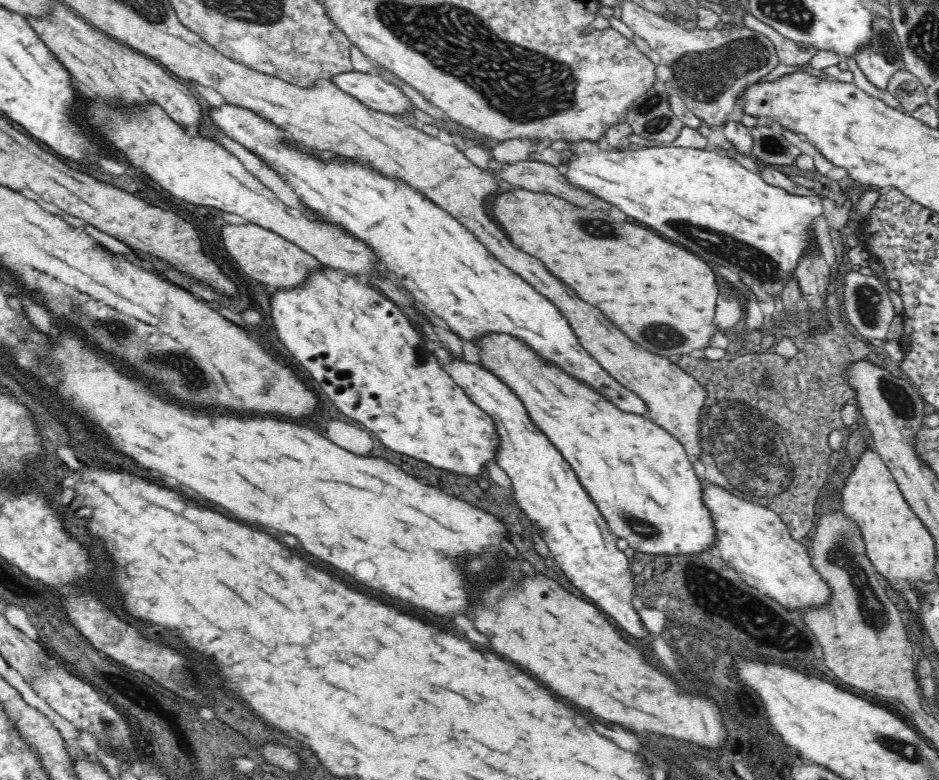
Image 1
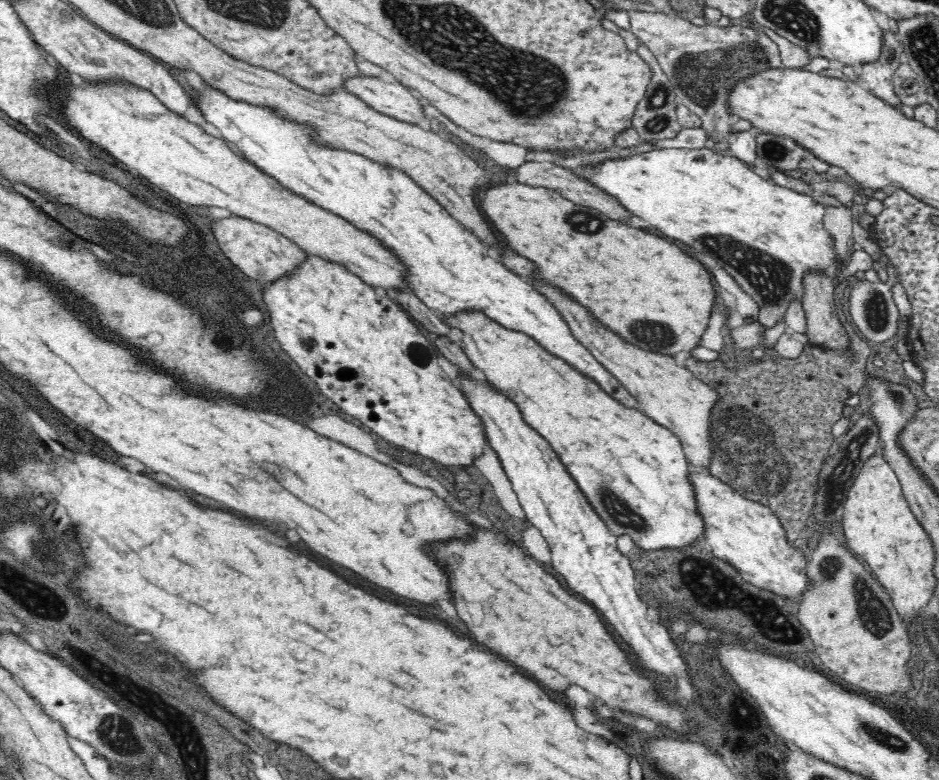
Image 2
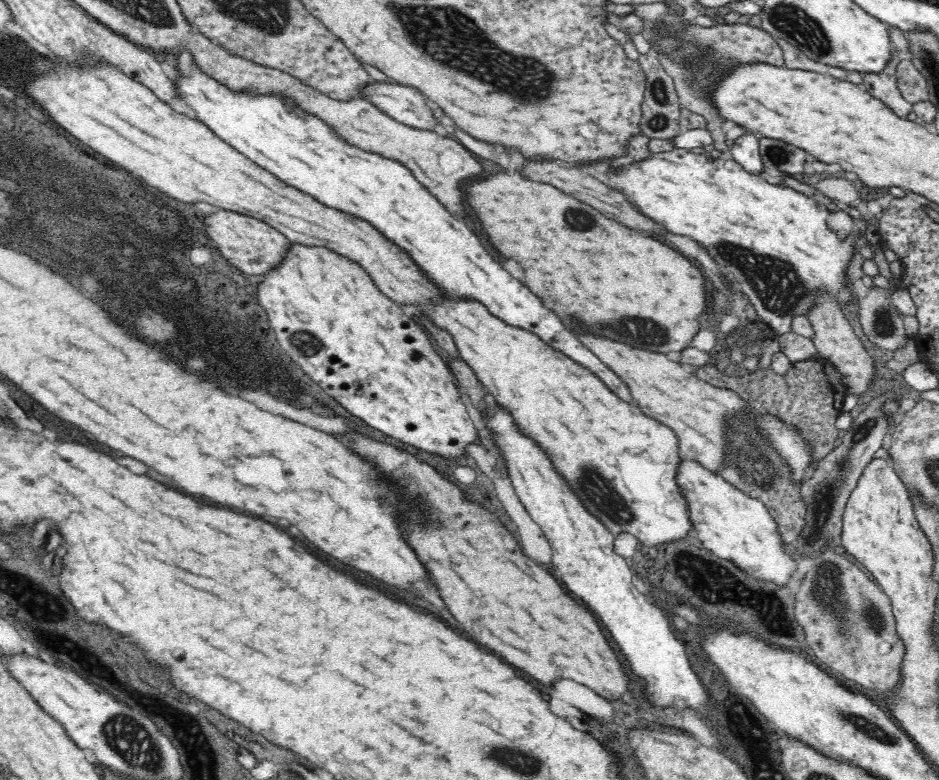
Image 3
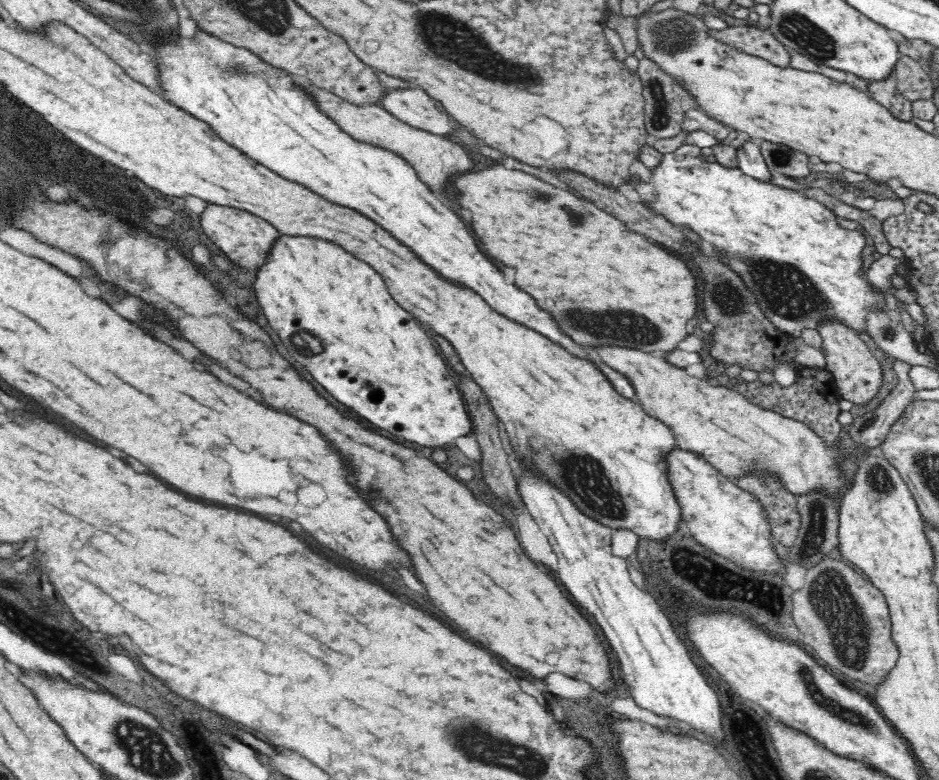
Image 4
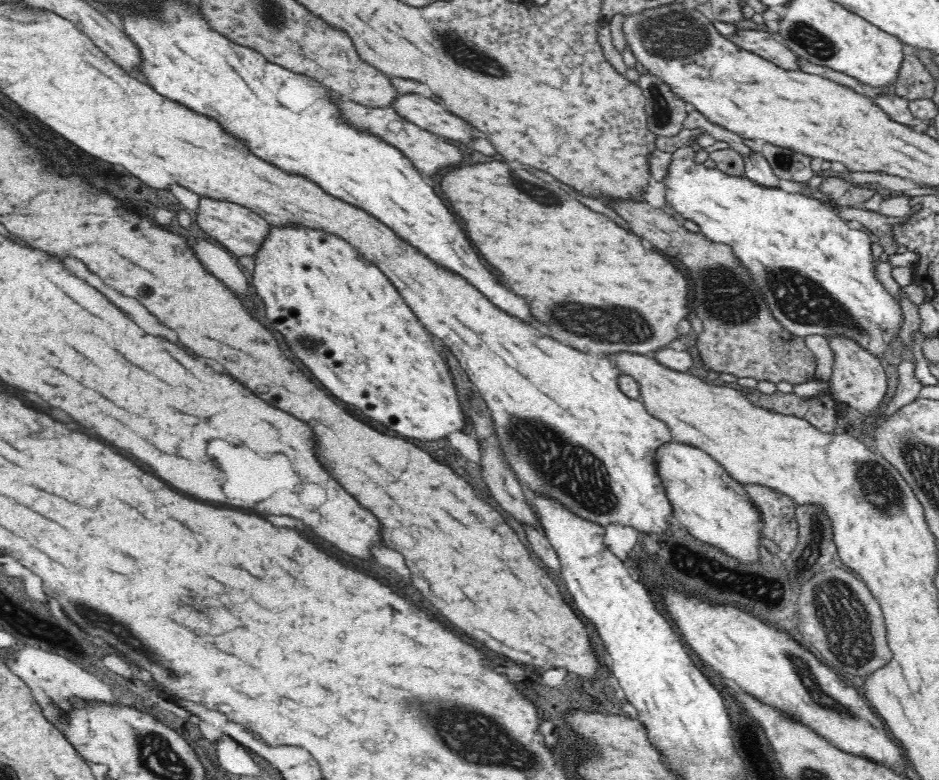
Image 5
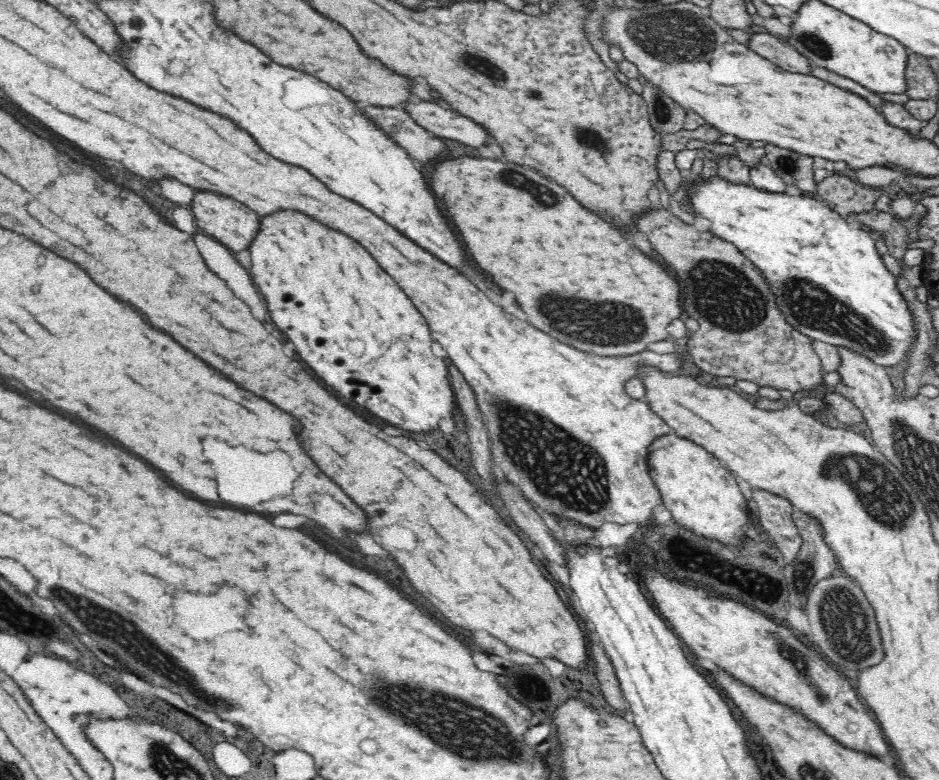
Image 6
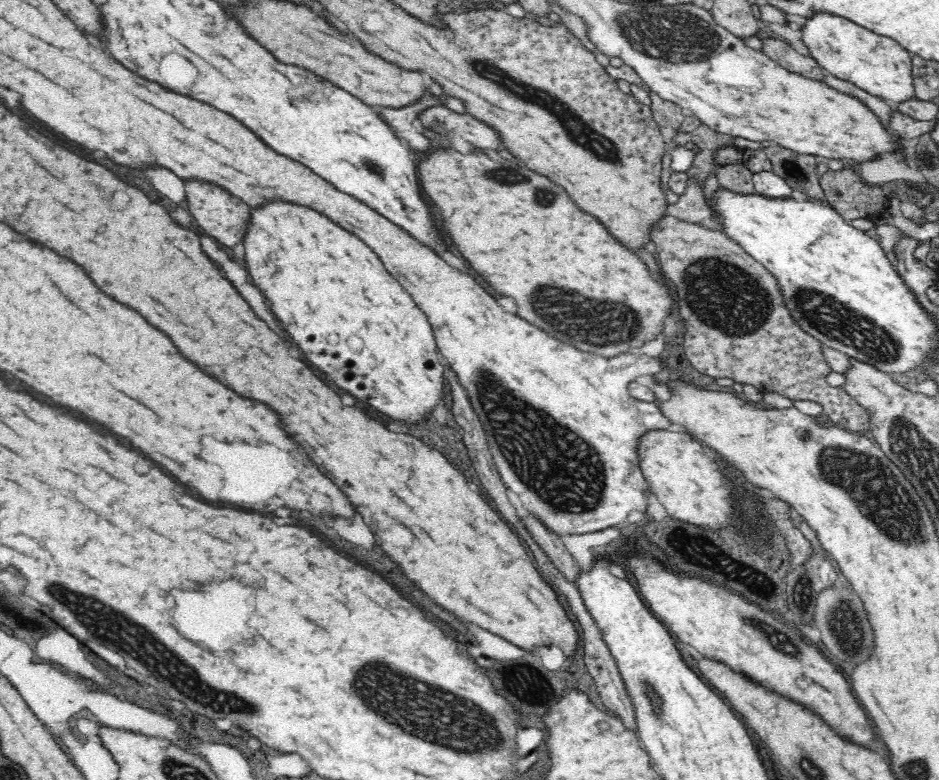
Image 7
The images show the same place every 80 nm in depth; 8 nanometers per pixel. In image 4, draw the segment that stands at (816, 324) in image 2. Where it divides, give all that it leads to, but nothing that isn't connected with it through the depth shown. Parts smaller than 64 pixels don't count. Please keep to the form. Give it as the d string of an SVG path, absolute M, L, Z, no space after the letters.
M824 322L818 326L817 331L822 336L824 354L826 359L825 368L832 375L840 400L849 400L856 406L868 406L878 392L882 390L882 366L870 352L868 346L855 332L841 322Z

